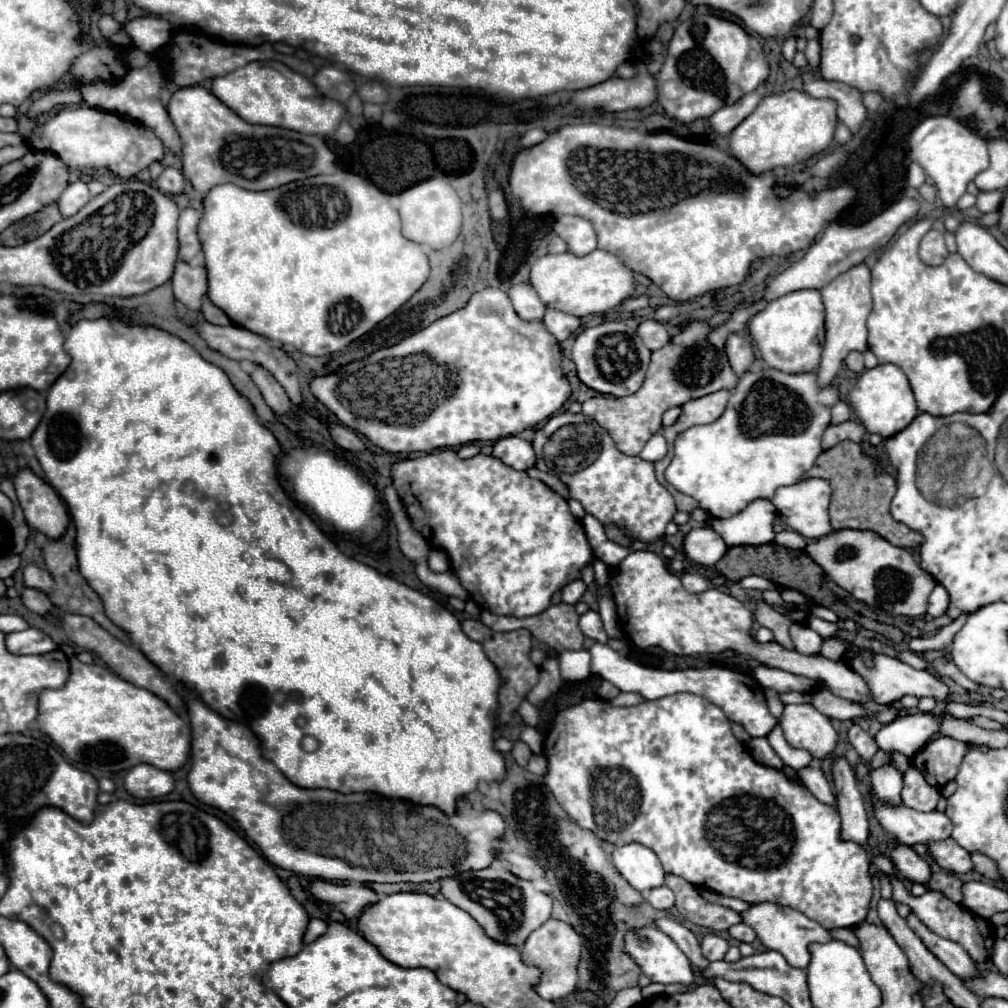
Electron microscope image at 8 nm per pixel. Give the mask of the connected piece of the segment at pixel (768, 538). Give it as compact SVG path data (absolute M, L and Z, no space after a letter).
M759 498L751 502L741 514L733 518L713 518L711 528L723 538L723 542L730 548L739 545L762 545L775 540L775 506L771 500Z

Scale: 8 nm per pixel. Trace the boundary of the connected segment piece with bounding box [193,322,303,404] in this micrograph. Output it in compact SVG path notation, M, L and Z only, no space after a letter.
M199 322L199 324L193 324L193 328L207 342L207 346L211 350L217 350L231 360L247 360L247 362L255 362L255 364L265 366L275 376L275 380L285 388L285 392L287 392L287 396L291 398L293 404L303 402L303 396L297 390L299 382L297 382L297 374L295 374L295 362L281 348L271 344L267 338L257 336L257 334L253 334L245 328L239 328L239 326L215 326L215 324L209 324L209 322Z

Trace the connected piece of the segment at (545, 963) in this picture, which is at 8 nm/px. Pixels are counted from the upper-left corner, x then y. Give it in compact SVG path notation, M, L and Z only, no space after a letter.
M547 920L543 926L531 932L527 942L523 944L521 958L527 966L537 966L541 970L541 980L535 986L535 992L543 1000L557 1000L573 994L573 990L577 988L579 954L581 954L581 936L561 920Z

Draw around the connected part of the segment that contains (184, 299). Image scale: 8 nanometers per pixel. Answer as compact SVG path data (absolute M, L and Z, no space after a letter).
M177 262L175 274L171 278L175 298L191 310L201 308L201 296L207 292L207 274L205 268L191 268L185 262Z

